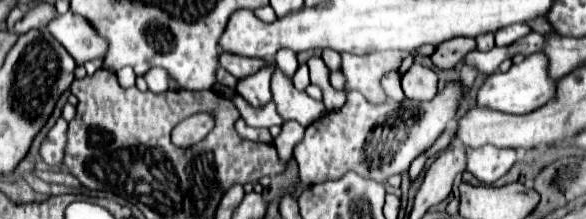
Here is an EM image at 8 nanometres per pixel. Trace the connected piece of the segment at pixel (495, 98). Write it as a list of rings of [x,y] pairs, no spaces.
[[[539,52],[527,56],[521,64],[511,66],[511,70],[505,74],[495,72],[495,76],[489,76],[477,90],[477,106],[503,114],[529,114],[531,110],[537,110],[547,100],[551,100],[553,94],[555,94],[555,84],[549,84],[547,58]]]

